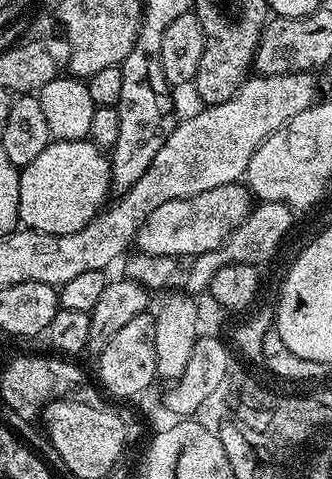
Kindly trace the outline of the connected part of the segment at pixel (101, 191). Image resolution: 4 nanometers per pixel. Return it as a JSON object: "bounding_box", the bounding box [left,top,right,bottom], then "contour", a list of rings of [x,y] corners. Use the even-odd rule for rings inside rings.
{"bounding_box":[20,139,111,235],"contour":[[[89,139],[50,141],[47,149],[43,149],[43,153],[39,153],[39,157],[35,157],[35,161],[31,161],[31,165],[20,168],[20,222],[30,231],[42,231],[52,235],[75,233],[79,229],[83,229],[83,225],[87,225],[95,216],[101,214],[107,203],[105,198],[111,195],[109,160],[110,156]]]}

